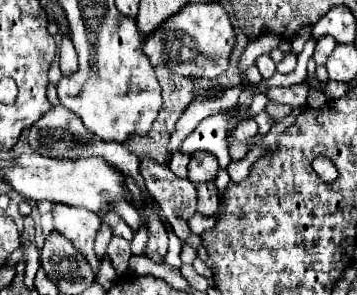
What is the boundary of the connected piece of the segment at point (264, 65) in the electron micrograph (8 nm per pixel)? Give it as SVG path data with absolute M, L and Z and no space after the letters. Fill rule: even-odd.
M261 55L261 57L257 59L257 67L259 67L259 71L261 71L261 75L263 75L265 79L269 79L269 77L275 73L275 61L273 61L269 55Z

